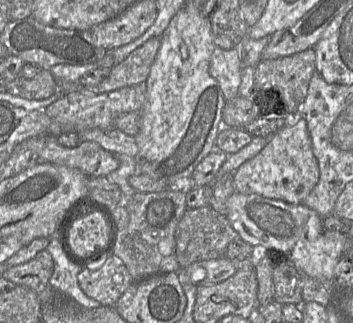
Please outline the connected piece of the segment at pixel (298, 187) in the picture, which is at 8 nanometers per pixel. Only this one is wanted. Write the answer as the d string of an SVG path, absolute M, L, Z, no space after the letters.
M300 119L294 125L278 130L254 158L243 163L233 176L237 193L257 194L292 205L302 204L319 181L319 166L312 151L307 123Z

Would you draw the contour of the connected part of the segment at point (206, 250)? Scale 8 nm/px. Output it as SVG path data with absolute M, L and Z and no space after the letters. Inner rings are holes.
M210 206L196 209L187 208L175 230L174 255L180 268L201 261L219 259L225 257L227 246L237 238L239 236L227 217L216 212Z

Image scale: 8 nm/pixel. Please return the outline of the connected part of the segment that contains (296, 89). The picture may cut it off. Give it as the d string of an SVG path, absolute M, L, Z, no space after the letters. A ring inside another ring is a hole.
M309 48L293 55L277 59L261 59L255 66L254 79L254 99L267 99L267 103L272 107L277 107L281 111L270 108L272 113L283 114L283 112L297 113L299 106L304 102L311 78L316 71L316 53L314 48Z

